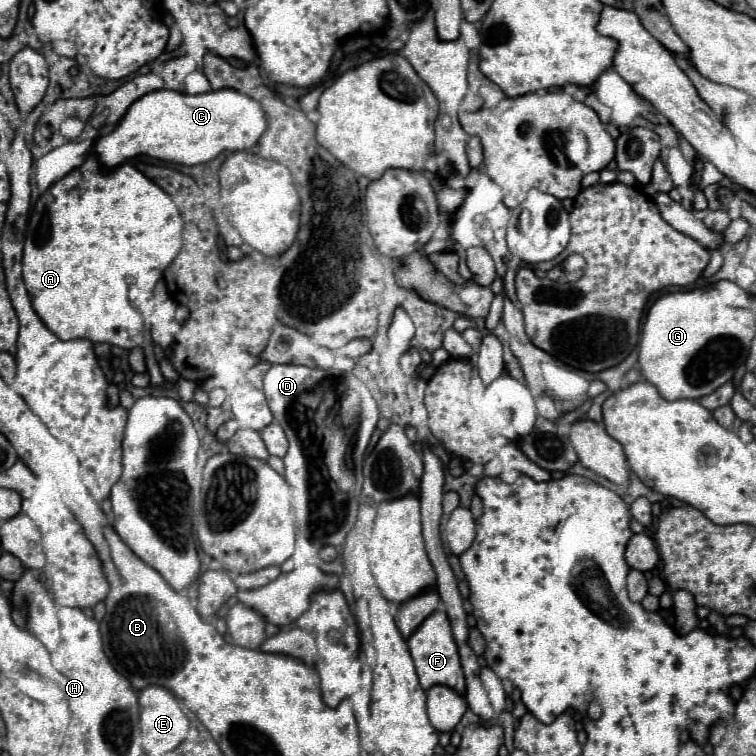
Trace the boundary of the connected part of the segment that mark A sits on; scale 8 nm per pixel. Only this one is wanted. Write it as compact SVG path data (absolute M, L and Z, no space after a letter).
M88 156L78 170L50 186L50 194L54 194L50 206L42 206L42 202L34 206L38 214L30 214L24 240L22 276L36 314L60 340L88 338L120 348L142 348L148 358L148 370L152 370L148 372L152 386L164 384L164 376L152 356L148 320L154 310L152 290L162 278L162 268L174 260L182 246L184 222L176 204L134 166L122 164L108 170L94 156Z

